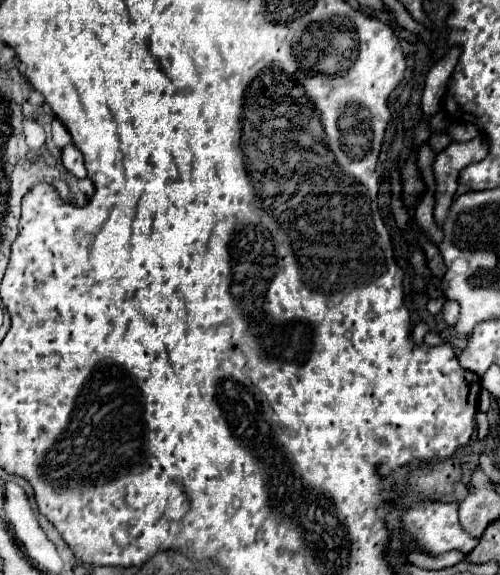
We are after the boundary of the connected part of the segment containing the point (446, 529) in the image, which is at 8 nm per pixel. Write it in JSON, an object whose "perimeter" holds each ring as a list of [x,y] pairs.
{"perimeter":[[[450,502],[450,504],[416,504],[414,508],[410,508],[404,514],[404,528],[406,532],[426,548],[428,554],[432,556],[440,556],[448,550],[460,550],[460,552],[470,552],[476,548],[478,542],[474,542],[474,538],[470,534],[466,534],[458,522],[458,504]]]}

